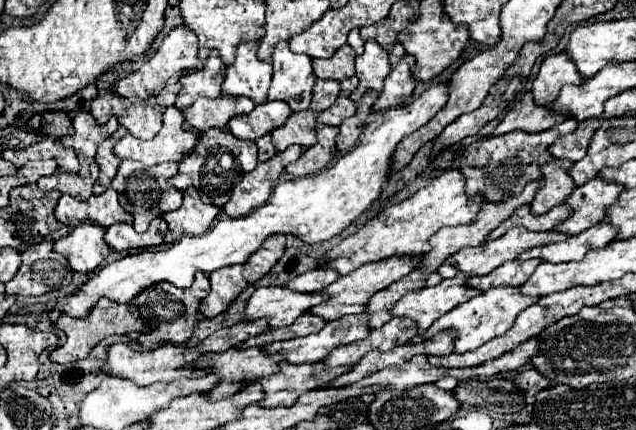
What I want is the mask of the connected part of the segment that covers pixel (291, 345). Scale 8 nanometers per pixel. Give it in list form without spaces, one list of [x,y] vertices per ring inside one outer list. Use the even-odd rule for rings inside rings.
[[[369,313],[329,321],[319,333],[285,341],[281,353],[289,363],[323,361],[333,349],[365,339],[371,333]]]

